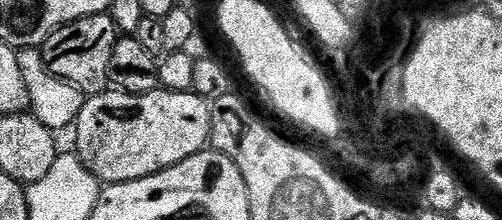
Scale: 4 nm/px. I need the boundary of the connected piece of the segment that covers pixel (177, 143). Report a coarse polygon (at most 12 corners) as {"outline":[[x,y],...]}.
{"outline":[[195,92],[85,100],[76,156],[130,183],[201,152],[212,110]]}

